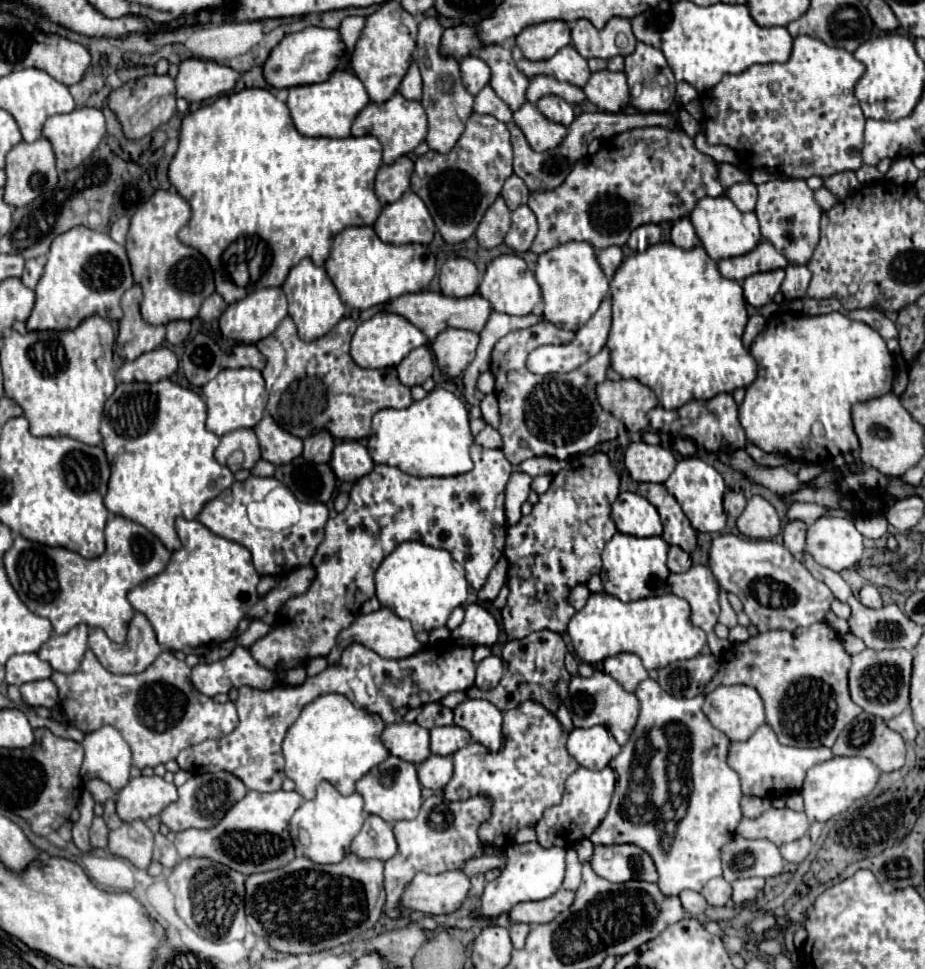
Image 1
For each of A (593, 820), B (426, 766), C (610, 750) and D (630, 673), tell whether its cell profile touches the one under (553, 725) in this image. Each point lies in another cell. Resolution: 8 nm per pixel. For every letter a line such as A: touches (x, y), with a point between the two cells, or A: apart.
A: touches (561, 797)
B: touches (451, 775)
C: touches (569, 752)
D: apart

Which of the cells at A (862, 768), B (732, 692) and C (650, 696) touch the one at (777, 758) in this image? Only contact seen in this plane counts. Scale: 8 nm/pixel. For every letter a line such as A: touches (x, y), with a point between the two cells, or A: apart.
A: touches (811, 767)
B: touches (750, 736)
C: touches (734, 770)

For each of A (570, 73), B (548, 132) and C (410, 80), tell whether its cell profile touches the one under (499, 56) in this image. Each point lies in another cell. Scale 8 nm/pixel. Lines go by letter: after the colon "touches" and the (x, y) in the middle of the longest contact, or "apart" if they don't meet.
A: touches (521, 71)
B: touches (520, 106)
C: apart

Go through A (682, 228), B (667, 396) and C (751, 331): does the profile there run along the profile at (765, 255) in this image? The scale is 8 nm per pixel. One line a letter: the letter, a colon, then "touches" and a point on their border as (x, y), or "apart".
A: apart
B: touches (724, 276)
C: apart

